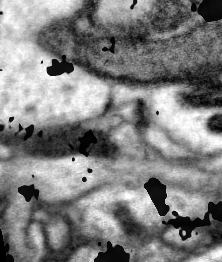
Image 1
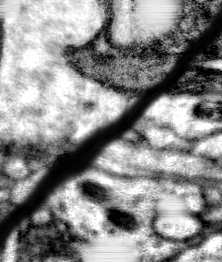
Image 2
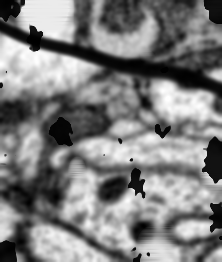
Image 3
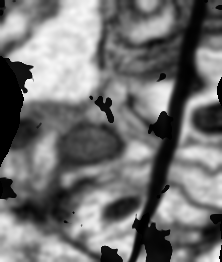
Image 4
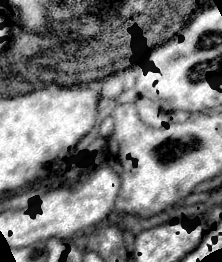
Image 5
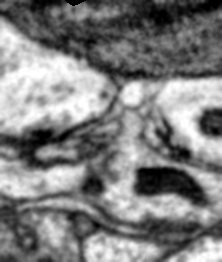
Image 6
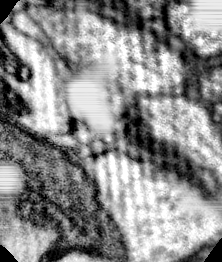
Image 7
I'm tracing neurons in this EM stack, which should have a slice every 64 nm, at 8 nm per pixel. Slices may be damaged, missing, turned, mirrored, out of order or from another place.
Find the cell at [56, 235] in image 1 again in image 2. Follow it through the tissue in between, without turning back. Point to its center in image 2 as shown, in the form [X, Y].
[41, 216]

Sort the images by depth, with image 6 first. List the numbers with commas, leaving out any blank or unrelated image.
6, 5, 7, 1, 2, 3, 4

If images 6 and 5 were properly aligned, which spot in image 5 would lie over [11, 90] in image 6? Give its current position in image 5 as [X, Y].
[1, 150]

